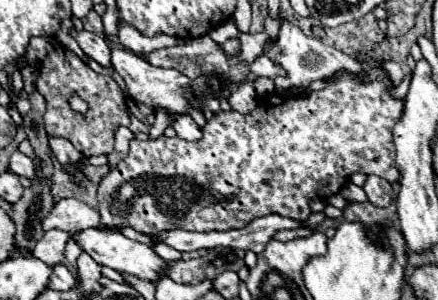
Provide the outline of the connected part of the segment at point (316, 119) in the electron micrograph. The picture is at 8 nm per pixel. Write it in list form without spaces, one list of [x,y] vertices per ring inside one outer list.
[[[360,53],[358,55],[360,63],[364,63],[364,73],[366,75],[356,75],[352,71],[338,71],[336,75],[332,75],[332,81],[326,83],[324,89],[320,91],[312,91],[308,95],[270,95],[264,101],[258,103],[258,107],[248,113],[242,115],[238,111],[220,111],[214,113],[214,117],[202,127],[202,139],[198,141],[184,141],[180,137],[166,137],[160,135],[158,139],[148,139],[148,141],[130,141],[130,151],[128,155],[114,167],[110,169],[110,173],[100,181],[98,185],[98,211],[102,217],[102,227],[110,227],[110,225],[132,225],[134,229],[148,233],[148,235],[156,235],[162,229],[186,229],[186,231],[230,231],[230,229],[240,229],[244,225],[248,225],[252,219],[264,217],[264,215],[284,215],[290,219],[298,219],[304,221],[310,217],[310,201],[312,199],[330,199],[332,195],[336,195],[344,183],[348,183],[352,173],[364,173],[364,175],[378,175],[382,179],[386,179],[388,183],[398,183],[400,181],[400,169],[396,167],[396,149],[394,149],[394,141],[392,141],[392,129],[394,125],[400,121],[400,115],[404,113],[404,99],[396,99],[392,95],[392,83],[388,83],[388,79],[384,79],[384,71],[380,71],[380,63],[374,55],[368,53]]]

